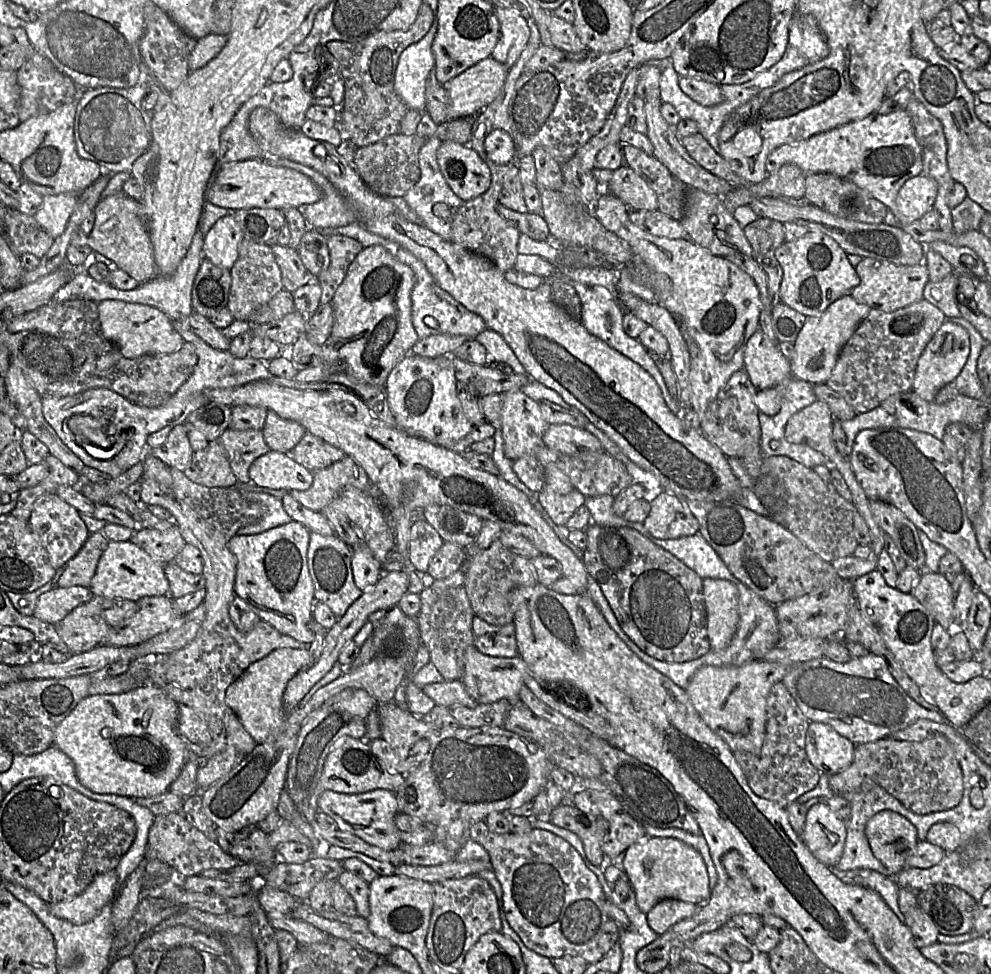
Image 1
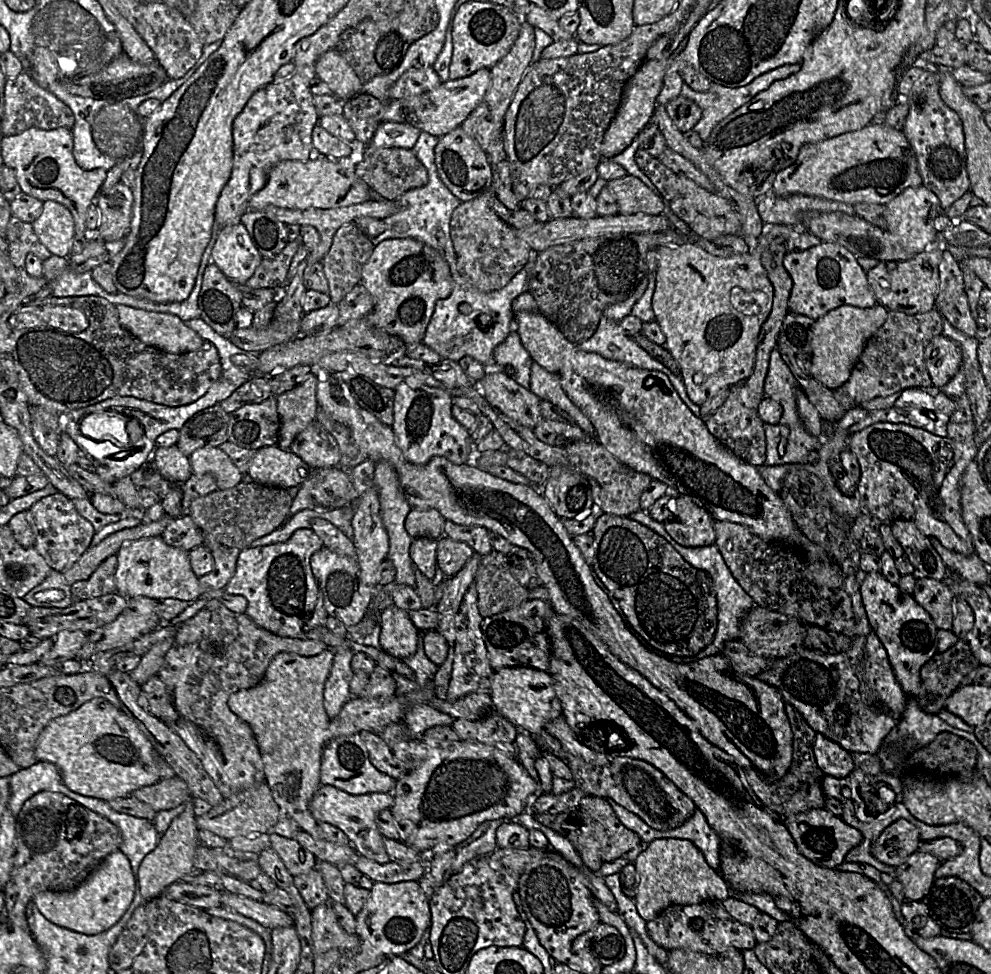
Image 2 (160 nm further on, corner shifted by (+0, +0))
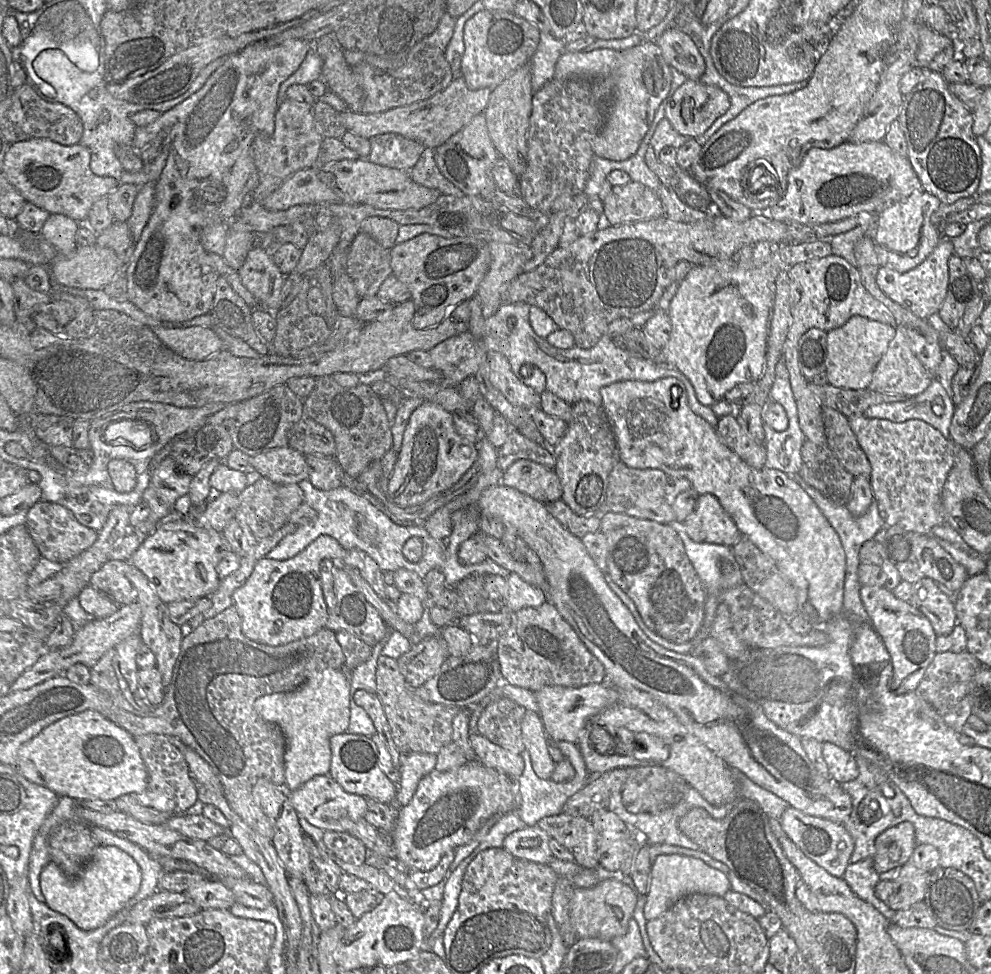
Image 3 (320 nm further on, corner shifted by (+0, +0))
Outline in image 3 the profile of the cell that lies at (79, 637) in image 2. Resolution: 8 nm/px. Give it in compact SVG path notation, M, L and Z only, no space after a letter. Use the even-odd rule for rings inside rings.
M49 650L11 685L10 691L27 690L59 674L63 674L60 672L60 650Z

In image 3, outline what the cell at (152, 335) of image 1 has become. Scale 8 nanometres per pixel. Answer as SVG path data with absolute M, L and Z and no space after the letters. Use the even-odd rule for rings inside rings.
M158 326L151 329L165 346L184 359L202 361L223 349L222 341L210 328Z

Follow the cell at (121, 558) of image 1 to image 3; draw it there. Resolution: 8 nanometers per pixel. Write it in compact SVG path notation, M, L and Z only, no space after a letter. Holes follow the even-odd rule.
M175 511L164 517L148 534L130 558L130 562L146 577L158 598L165 604L173 601L210 597L217 589L216 567L230 546L211 528L198 526Z

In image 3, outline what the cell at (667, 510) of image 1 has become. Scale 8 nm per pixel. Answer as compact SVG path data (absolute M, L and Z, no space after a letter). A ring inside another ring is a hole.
M711 494L699 495L692 513L683 521L687 535L697 543L733 547L741 532L718 499Z

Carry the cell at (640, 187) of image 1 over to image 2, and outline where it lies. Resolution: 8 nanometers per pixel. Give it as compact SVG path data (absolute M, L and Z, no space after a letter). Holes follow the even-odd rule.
M627 174L608 181L607 185L616 197L618 214L660 215L666 210L662 197L635 176Z

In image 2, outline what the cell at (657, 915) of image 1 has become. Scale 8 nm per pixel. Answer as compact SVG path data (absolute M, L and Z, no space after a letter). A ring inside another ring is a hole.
M719 901L671 905L647 922L646 929L651 939L668 952L685 949L703 954L718 954L729 948L754 950L757 944L752 927L738 922Z

